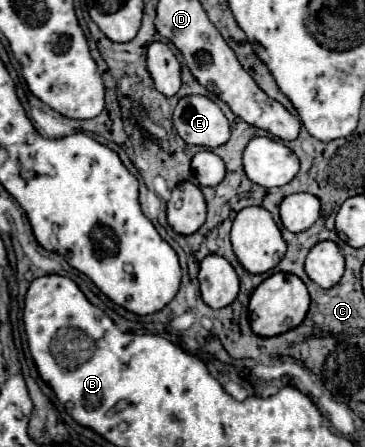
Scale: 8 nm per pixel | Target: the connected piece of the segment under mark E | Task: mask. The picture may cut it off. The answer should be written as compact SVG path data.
M185 96L173 112L177 134L187 144L217 148L231 136L229 120L207 96Z

